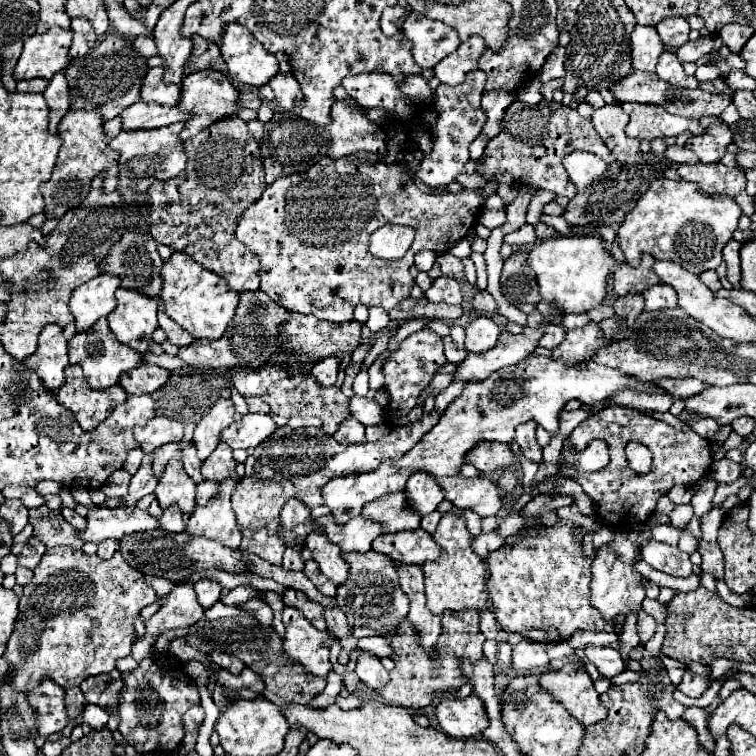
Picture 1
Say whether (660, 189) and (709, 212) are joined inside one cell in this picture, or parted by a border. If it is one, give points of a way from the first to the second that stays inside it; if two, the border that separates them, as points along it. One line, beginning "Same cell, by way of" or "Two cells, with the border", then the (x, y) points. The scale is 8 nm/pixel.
Same cell, by way of (684, 207)

